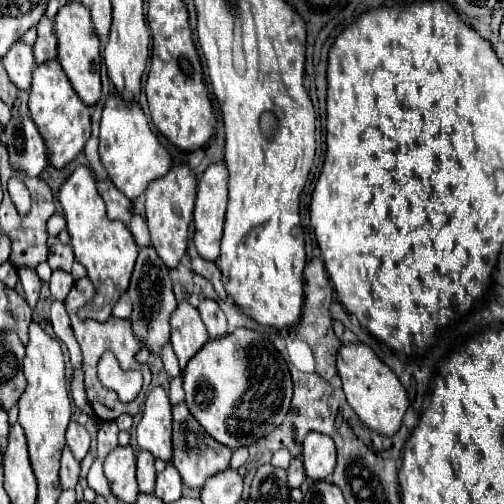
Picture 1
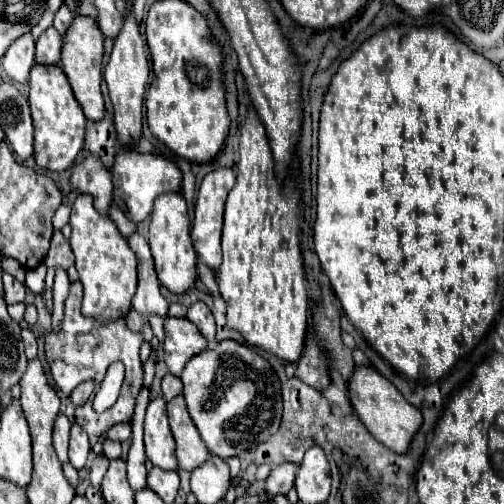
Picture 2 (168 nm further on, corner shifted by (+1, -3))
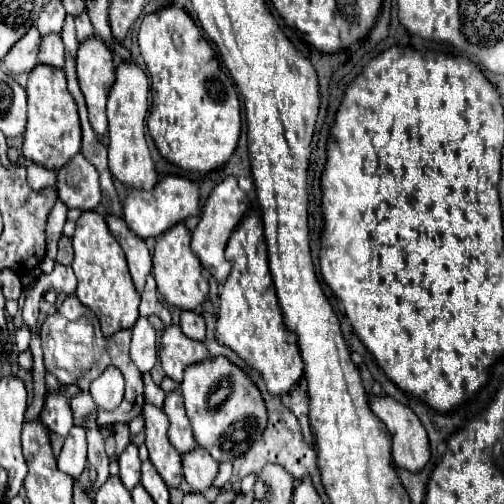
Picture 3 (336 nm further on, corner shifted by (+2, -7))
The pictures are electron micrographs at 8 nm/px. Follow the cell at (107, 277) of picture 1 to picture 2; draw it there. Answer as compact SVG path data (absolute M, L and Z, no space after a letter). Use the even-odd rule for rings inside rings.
M80 194L74 200L72 214L72 238L70 246L76 254L76 270L84 286L82 312L100 322L114 322L124 318L132 308L132 296L136 292L136 256L128 248L128 242L118 232L116 224L92 206L92 196Z

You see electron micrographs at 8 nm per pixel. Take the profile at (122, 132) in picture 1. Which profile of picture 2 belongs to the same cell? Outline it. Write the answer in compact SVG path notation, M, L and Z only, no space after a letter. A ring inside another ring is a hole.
M122 150L122 152L116 154L116 162L114 162L114 168L112 168L112 182L114 182L114 200L116 200L116 204L120 204L120 210L134 224L138 224L138 222L146 220L152 214L154 200L160 194L182 190L182 170L174 162L170 162L162 156Z

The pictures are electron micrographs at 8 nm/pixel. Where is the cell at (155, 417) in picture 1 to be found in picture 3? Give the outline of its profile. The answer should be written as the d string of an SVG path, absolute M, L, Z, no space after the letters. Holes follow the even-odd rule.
M153 404L143 406L145 414L145 446L149 450L149 460L165 480L169 488L177 488L181 482L181 456L171 446L167 438L169 420L161 408Z

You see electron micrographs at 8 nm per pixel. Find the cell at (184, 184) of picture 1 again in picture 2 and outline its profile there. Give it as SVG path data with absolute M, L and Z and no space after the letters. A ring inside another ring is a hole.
M172 192L160 196L156 200L156 208L150 218L150 250L156 266L156 274L162 286L166 286L174 294L188 292L198 274L196 274L196 250L190 240L190 218L184 196L172 196Z

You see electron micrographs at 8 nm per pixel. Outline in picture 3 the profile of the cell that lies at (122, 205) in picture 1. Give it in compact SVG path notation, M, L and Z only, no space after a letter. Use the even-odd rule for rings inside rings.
M77 154L57 172L57 194L67 208L97 210L101 202L99 174L83 154Z

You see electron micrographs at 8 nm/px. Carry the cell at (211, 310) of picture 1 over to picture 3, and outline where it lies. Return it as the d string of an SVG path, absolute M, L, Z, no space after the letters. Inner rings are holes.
M183 310L181 314L181 330L193 338L193 340L205 340L205 332L207 332L207 326L205 326L205 320L199 312L195 310Z

